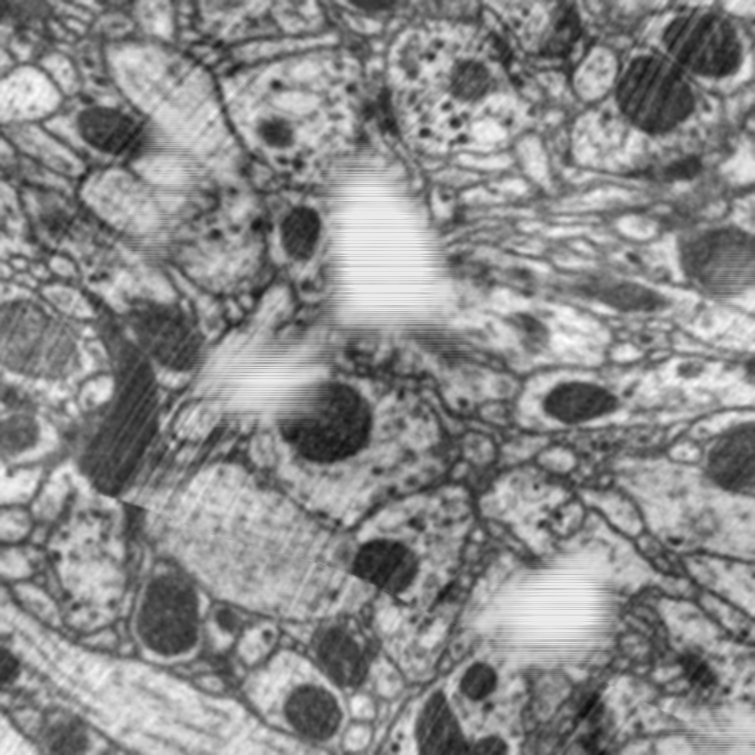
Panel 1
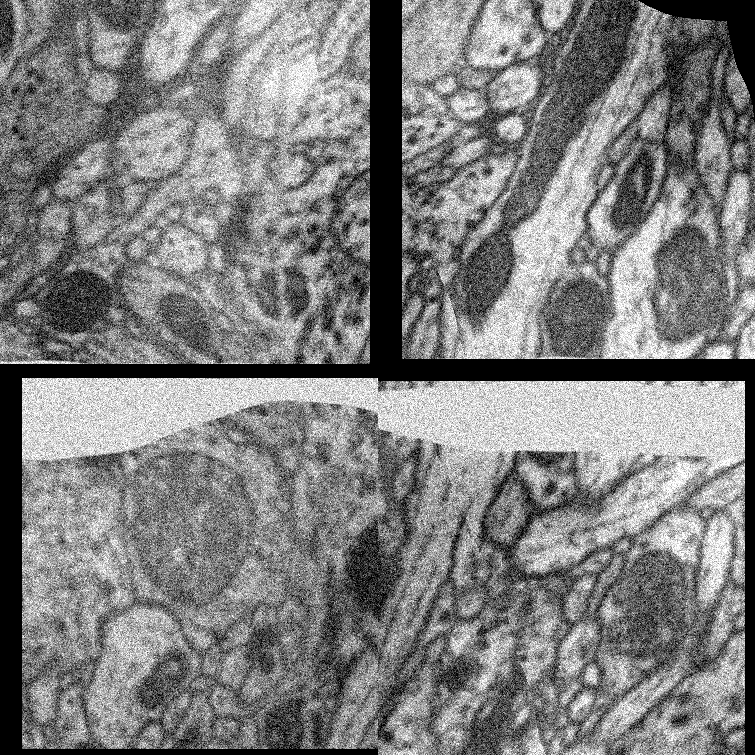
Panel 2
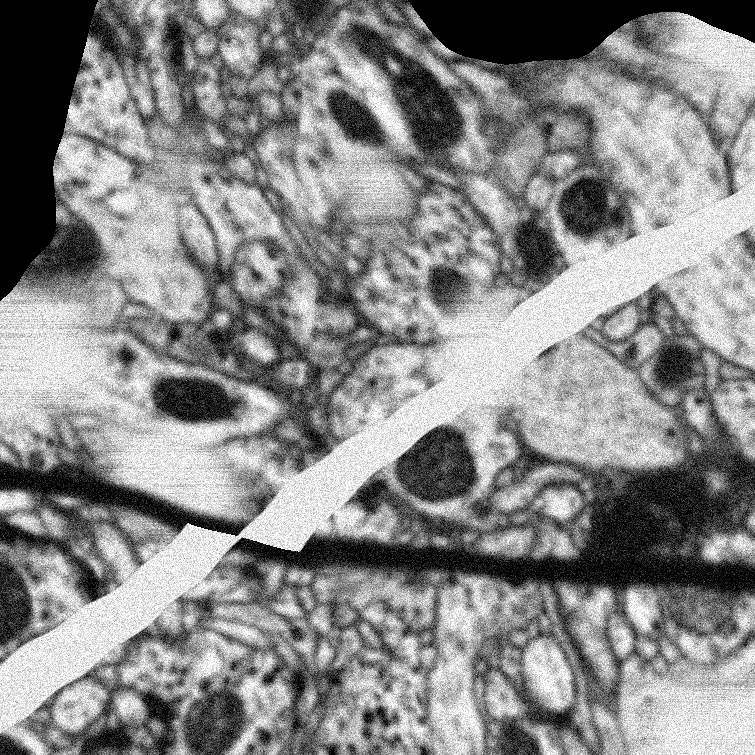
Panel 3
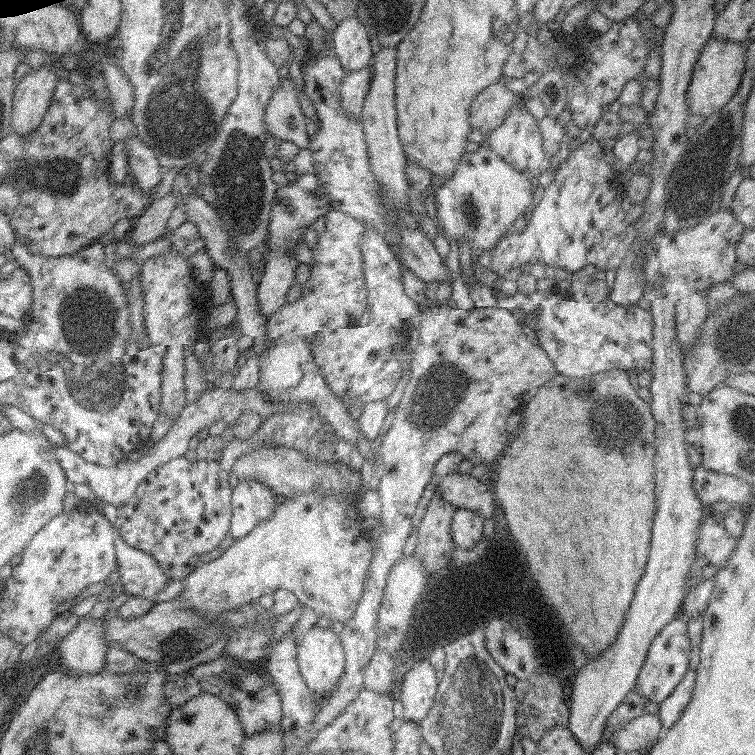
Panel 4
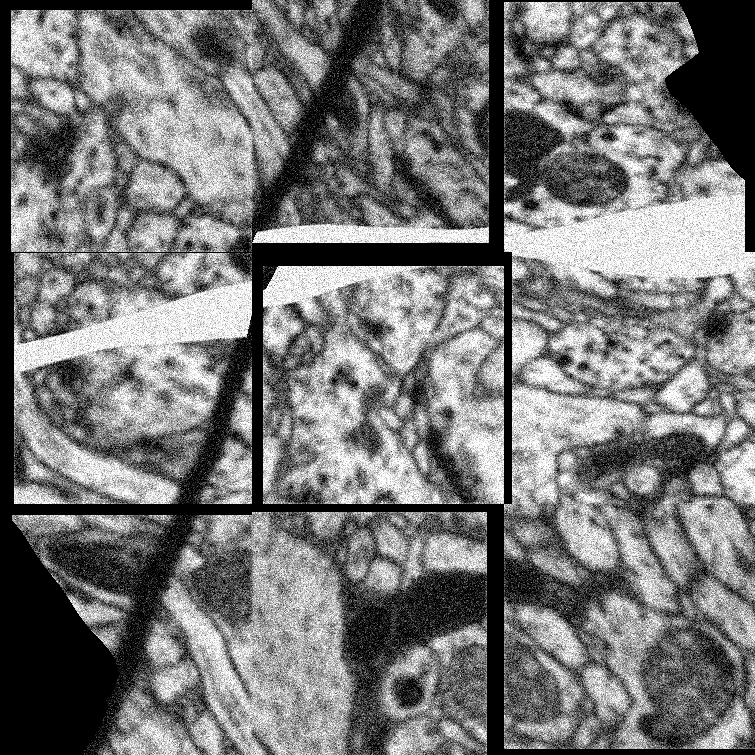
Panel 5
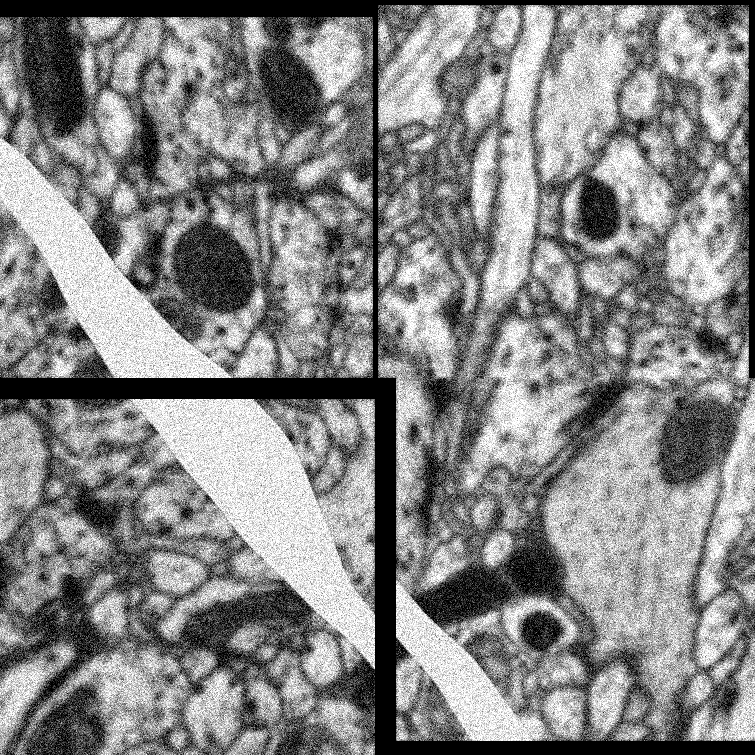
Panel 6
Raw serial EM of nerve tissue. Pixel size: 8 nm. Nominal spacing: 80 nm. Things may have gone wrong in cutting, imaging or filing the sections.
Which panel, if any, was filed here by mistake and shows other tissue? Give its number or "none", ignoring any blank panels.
2

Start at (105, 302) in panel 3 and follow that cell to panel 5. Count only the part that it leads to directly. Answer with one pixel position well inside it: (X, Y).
(287, 110)

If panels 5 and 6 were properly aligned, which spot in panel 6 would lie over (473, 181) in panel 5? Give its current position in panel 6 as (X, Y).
(280, 289)

